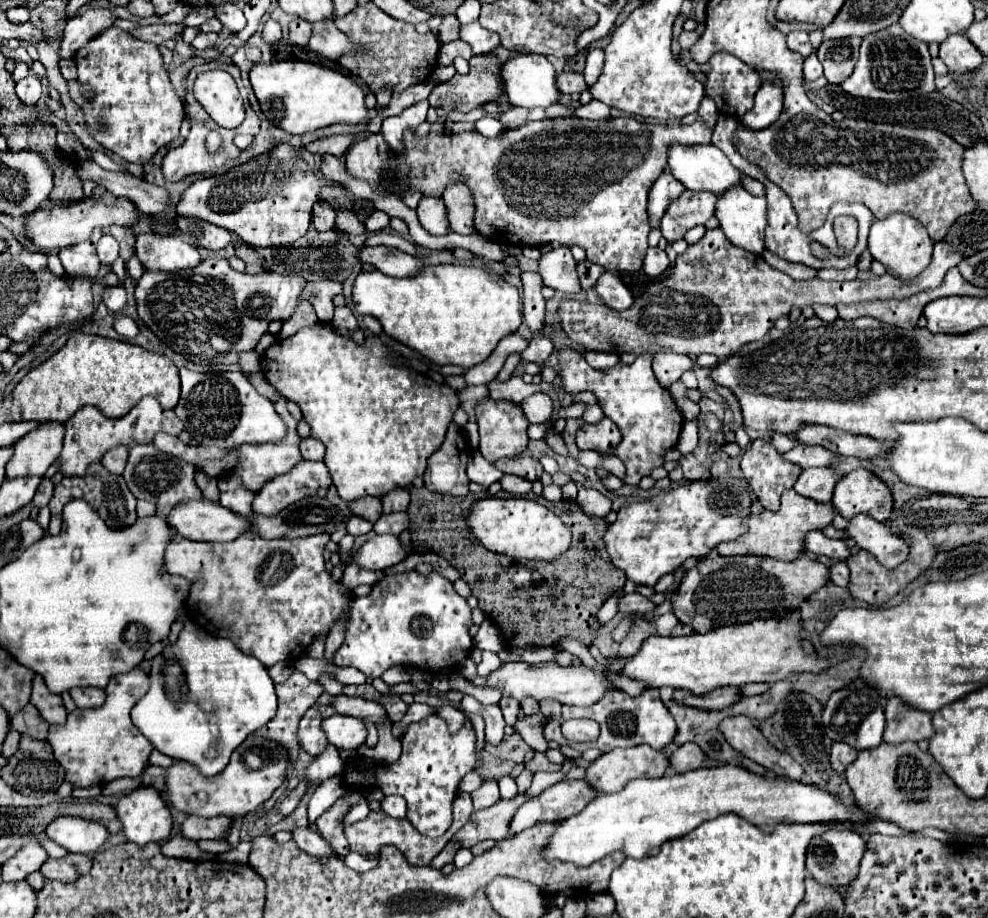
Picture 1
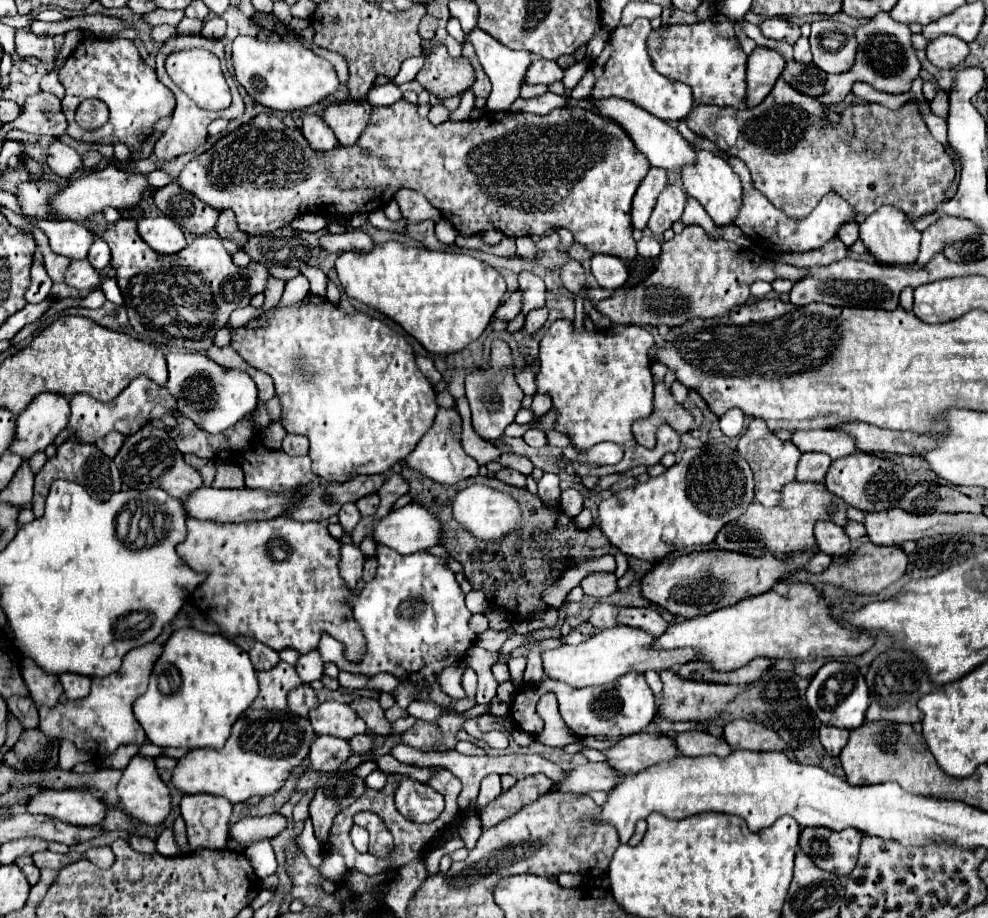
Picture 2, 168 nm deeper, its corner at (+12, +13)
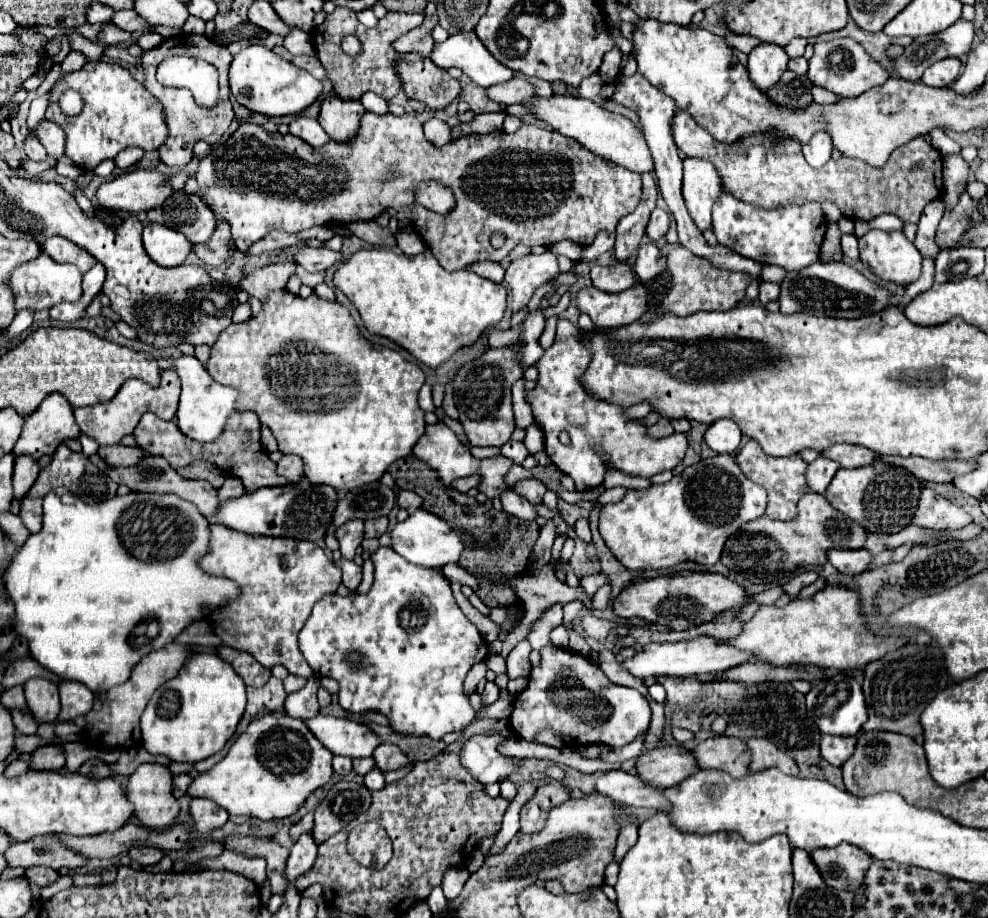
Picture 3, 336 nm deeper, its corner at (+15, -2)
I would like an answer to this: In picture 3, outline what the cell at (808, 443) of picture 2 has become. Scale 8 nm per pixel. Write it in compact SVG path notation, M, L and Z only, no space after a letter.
M836 443L828 449L824 449L820 455L840 463L842 467L864 467L864 465L870 465L876 457L876 453L872 449L866 449L860 445L850 445L850 443Z

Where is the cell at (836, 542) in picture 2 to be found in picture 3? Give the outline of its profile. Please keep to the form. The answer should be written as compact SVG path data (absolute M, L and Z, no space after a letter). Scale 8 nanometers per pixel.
M830 549L828 551L828 562L832 563L840 573L846 573L846 575L858 575L866 571L870 561L872 561L872 555L864 549L856 549L856 551Z

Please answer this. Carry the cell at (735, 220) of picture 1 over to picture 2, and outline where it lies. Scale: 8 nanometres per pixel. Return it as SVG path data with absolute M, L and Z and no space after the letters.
M699 150L695 162L681 168L681 180L683 180L685 192L705 208L705 212L713 218L717 226L731 224L741 204L741 184L739 184L739 176L735 176L725 156L713 154L709 150Z

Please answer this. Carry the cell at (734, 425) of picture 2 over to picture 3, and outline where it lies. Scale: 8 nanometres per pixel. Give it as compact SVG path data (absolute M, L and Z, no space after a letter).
M718 419L706 431L706 443L716 453L734 453L740 445L740 429L732 419Z

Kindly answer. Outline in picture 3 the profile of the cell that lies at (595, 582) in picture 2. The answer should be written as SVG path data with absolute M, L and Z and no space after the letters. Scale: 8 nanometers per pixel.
M544 565L544 567L540 567L540 569L532 569L532 571L528 571L528 573L524 573L524 575L514 577L514 579L512 579L512 587L516 589L516 595L518 595L518 597L522 599L522 603L524 603L526 617L520 619L518 627L516 627L504 641L500 653L504 658L506 658L510 651L526 637L528 629L530 629L530 623L532 623L534 619L538 619L538 617L540 617L546 609L550 609L554 603L566 605L566 603L570 603L570 601L580 601L588 611L594 609L594 607L592 607L592 597L586 593L586 589L584 589L582 585L578 585L578 587L568 587L566 583L562 583L562 581L554 575L552 565Z

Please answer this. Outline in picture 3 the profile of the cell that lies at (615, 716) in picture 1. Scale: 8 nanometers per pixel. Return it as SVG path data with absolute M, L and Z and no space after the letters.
M548 645L540 653L542 661L532 669L528 687L514 699L514 711L508 719L512 731L522 739L534 741L540 731L550 729L570 749L578 749L580 745L590 743L624 747L648 729L650 703L640 691L614 685L598 665L588 661L588 657L568 649Z

